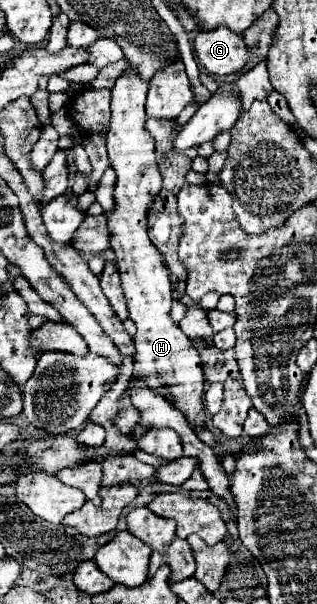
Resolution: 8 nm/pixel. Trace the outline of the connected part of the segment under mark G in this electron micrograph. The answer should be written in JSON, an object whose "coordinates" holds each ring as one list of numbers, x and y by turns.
{"coordinates":[[220,26,216,30,198,32,194,40,198,62,210,74,232,74,244,68,248,50,240,34]]}

